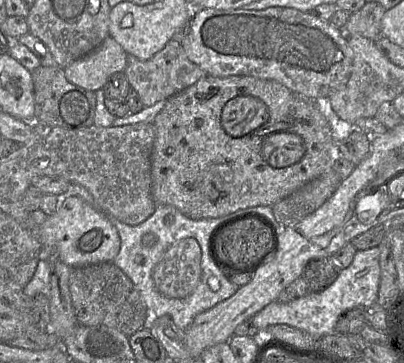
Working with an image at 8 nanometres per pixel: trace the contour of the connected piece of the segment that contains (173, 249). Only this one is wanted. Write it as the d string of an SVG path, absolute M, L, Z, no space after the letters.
M195 239L173 244L153 270L156 289L168 298L185 298L197 287L201 278L201 249Z

